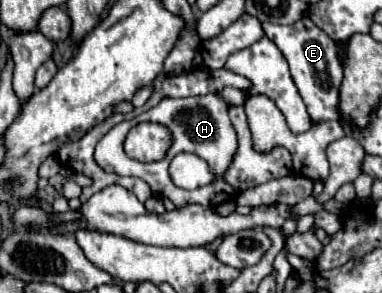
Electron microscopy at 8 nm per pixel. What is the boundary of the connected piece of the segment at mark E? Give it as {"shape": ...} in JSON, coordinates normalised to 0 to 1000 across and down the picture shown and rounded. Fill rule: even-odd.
{"shape":[[[791,58],[770,85],[723,85],[723,78],[686,78],[691,113],[712,133],[738,188],[759,222],[764,270],[806,365],[817,413],[859,413],[885,406],[885,297],[895,276],[895,222],[885,201],[880,147],[817,78],[812,58]]]}

